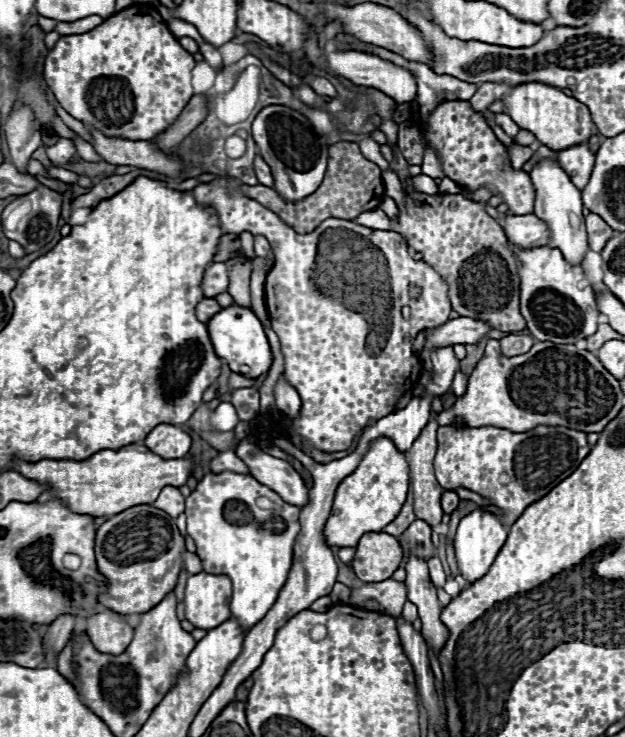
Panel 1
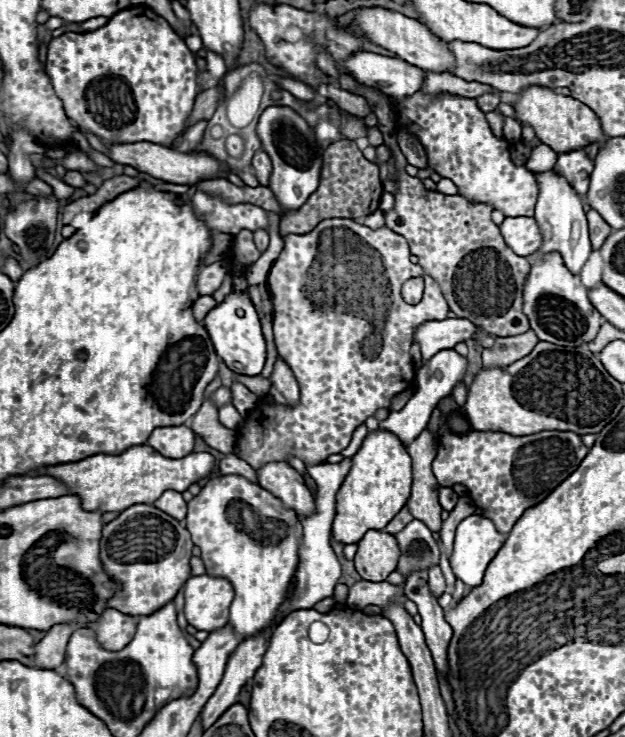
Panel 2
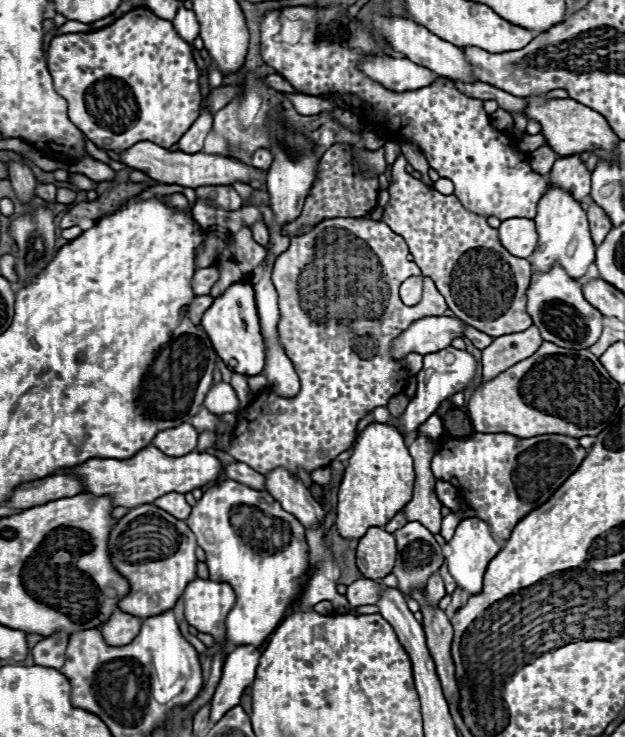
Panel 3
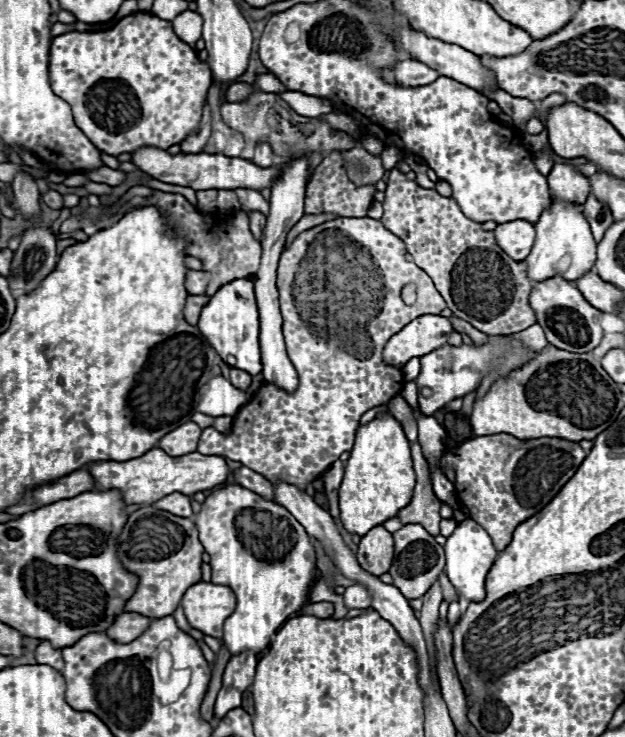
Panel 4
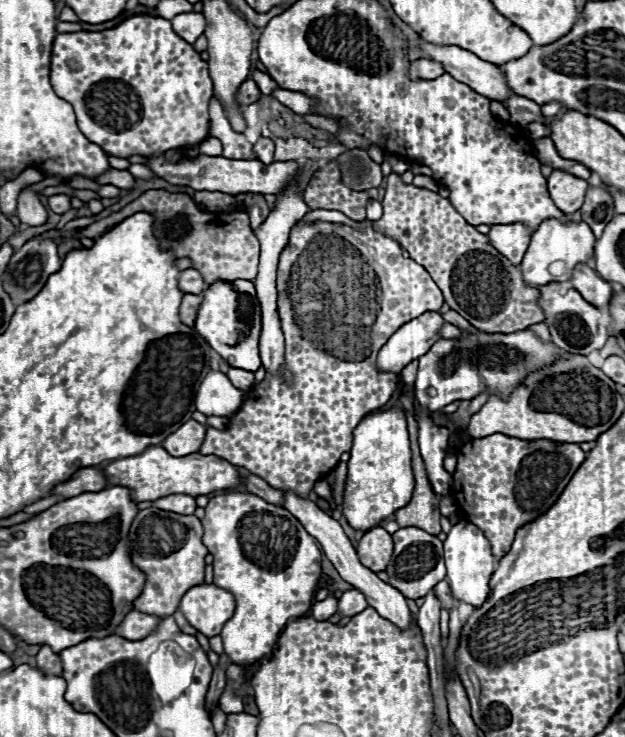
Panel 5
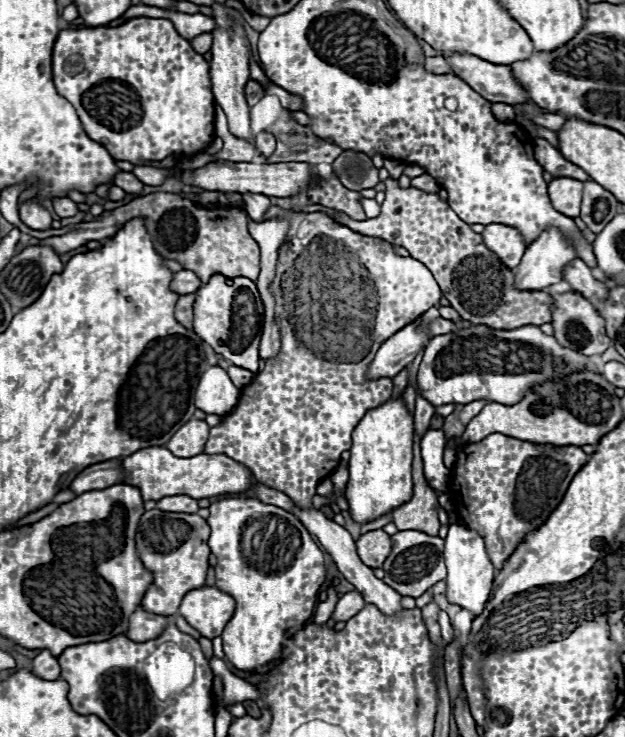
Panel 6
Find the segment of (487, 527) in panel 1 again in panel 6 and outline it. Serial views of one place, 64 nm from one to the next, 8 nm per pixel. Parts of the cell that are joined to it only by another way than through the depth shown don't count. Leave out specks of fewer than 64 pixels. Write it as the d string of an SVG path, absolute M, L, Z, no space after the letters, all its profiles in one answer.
M452 524L446 536L446 546L444 546L444 562L448 568L448 576L446 576L446 598L450 604L456 604L468 612L472 612L472 616L480 614L480 610L484 610L484 604L490 598L492 592L492 580L494 580L494 566L484 550L484 540L482 536L478 536L476 532Z

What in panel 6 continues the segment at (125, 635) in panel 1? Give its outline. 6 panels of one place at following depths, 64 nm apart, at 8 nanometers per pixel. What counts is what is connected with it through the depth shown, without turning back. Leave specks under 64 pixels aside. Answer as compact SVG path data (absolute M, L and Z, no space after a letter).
M138 608L130 616L130 628L128 628L128 638L134 642L146 642L152 638L158 638L164 632L164 626L168 626L172 618L162 616L162 614L152 614L142 608Z

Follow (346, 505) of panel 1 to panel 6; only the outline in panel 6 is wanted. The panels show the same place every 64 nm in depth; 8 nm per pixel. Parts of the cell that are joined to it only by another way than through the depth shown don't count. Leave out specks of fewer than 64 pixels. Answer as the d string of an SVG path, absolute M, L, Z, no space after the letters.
M402 394L368 410L368 414L354 428L346 500L350 504L350 514L356 522L372 522L412 498L412 438L414 418Z

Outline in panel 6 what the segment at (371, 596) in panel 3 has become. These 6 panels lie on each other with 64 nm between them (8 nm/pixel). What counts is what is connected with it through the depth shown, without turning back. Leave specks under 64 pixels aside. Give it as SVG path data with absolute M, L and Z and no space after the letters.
M348 592L338 600L332 618L334 618L334 622L348 622L348 618L356 616L362 608L364 608L362 596L358 592Z

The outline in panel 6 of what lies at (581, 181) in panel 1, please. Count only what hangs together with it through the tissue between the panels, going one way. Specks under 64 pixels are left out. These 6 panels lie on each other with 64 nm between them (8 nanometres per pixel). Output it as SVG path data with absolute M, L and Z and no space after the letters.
M554 178L548 184L548 194L552 206L568 218L580 216L580 200L582 200L582 182L572 178Z

